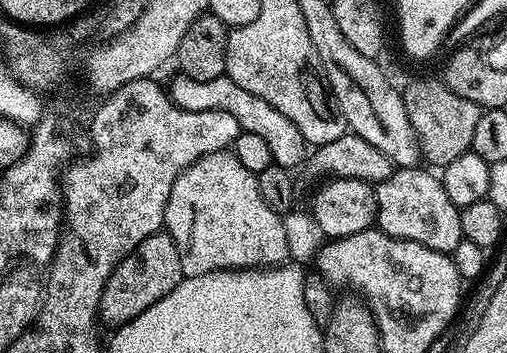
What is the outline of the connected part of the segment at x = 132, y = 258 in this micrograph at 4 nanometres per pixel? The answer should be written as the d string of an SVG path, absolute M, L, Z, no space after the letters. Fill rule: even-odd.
M161 230L146 238L136 247L135 252L128 253L122 262L118 262L118 266L110 274L102 290L99 323L119 326L138 318L142 310L150 310L154 302L166 298L166 294L170 294L170 290L174 290L174 286L178 286L184 279L183 261L176 240L167 231Z

